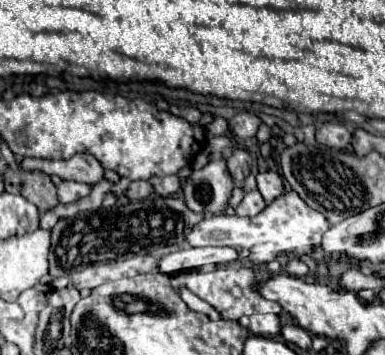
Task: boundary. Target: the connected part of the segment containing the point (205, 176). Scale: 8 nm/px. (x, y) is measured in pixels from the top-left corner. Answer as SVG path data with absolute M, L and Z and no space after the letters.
M225 157L209 161L203 169L193 169L185 179L183 197L191 211L221 213L233 191L233 179Z

